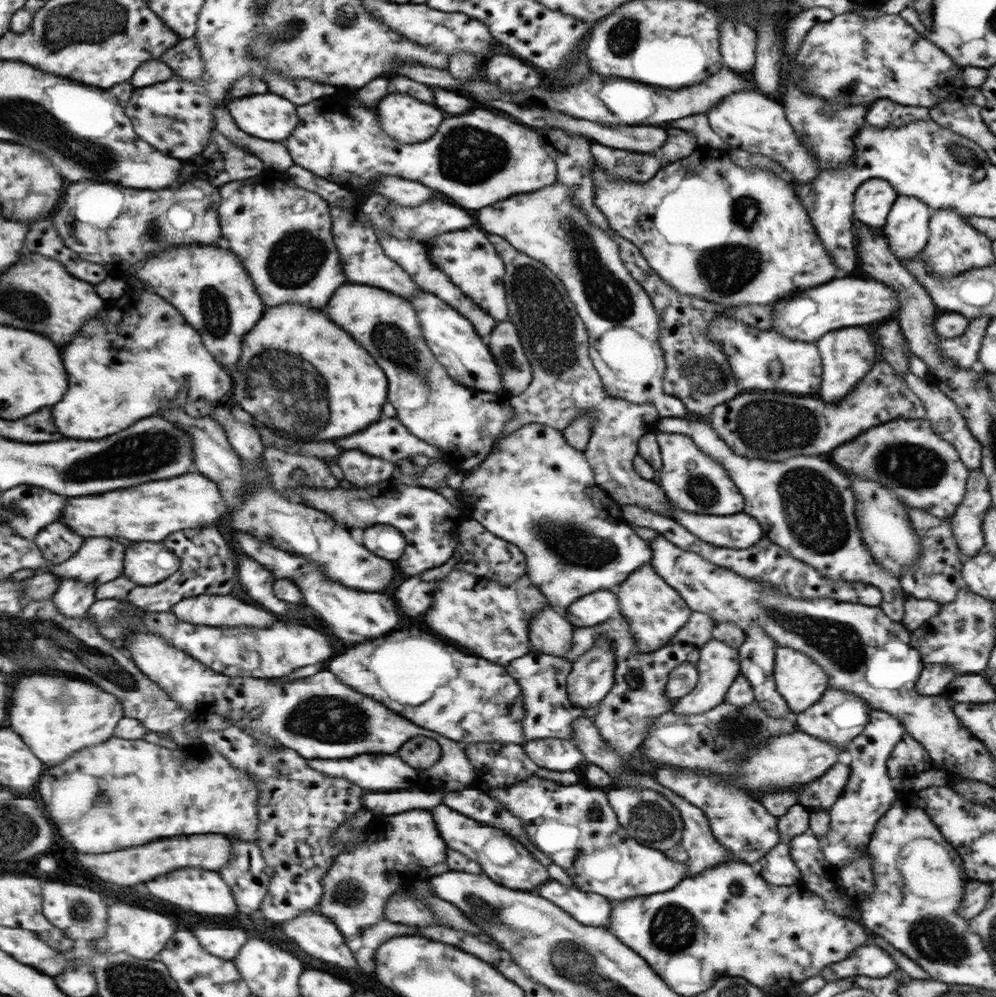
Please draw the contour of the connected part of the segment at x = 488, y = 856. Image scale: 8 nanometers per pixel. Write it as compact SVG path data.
M442 804L435 806L430 812L436 826L435 830L439 832L446 848L455 850L476 862L481 868L481 874L496 881L497 884L504 885L505 888L536 894L540 885L550 880L546 868L537 862L536 857L519 841L513 840L500 829L482 825Z

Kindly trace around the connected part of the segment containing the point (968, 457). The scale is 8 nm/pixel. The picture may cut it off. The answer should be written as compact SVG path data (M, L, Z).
M910 372L905 373L903 377L907 388L923 403L923 409L925 409L924 418L931 421L933 431L943 437L945 441L948 441L949 444L953 445L953 448L959 454L961 462L963 462L969 471L977 471L980 466L980 444L971 436L965 419L962 417L960 411L957 410L957 407L955 407L955 403L947 399L945 394L941 393L941 390L935 387L929 379L919 379Z

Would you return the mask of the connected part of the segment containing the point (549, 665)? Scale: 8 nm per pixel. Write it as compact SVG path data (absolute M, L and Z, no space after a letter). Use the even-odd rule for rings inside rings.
M534 650L533 652L529 652L529 654L519 656L519 658L513 658L507 666L504 666L507 674L515 679L521 691L524 713L520 725L523 742L537 740L537 738L547 738L547 736L549 738L567 738L567 740L571 740L572 730L569 728L569 724L573 724L576 718L584 716L583 709L573 706L568 699L566 678L571 665L572 663L563 657L549 656L548 654L541 654Z

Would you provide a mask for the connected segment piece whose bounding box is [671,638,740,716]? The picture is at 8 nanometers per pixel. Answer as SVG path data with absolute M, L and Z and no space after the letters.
M712 638L707 644L699 649L699 658L696 663L698 669L698 681L695 686L681 698L676 699L672 713L677 716L691 716L711 710L718 704L724 702L724 696L737 675L739 675L740 661L737 649L723 644L721 640Z

